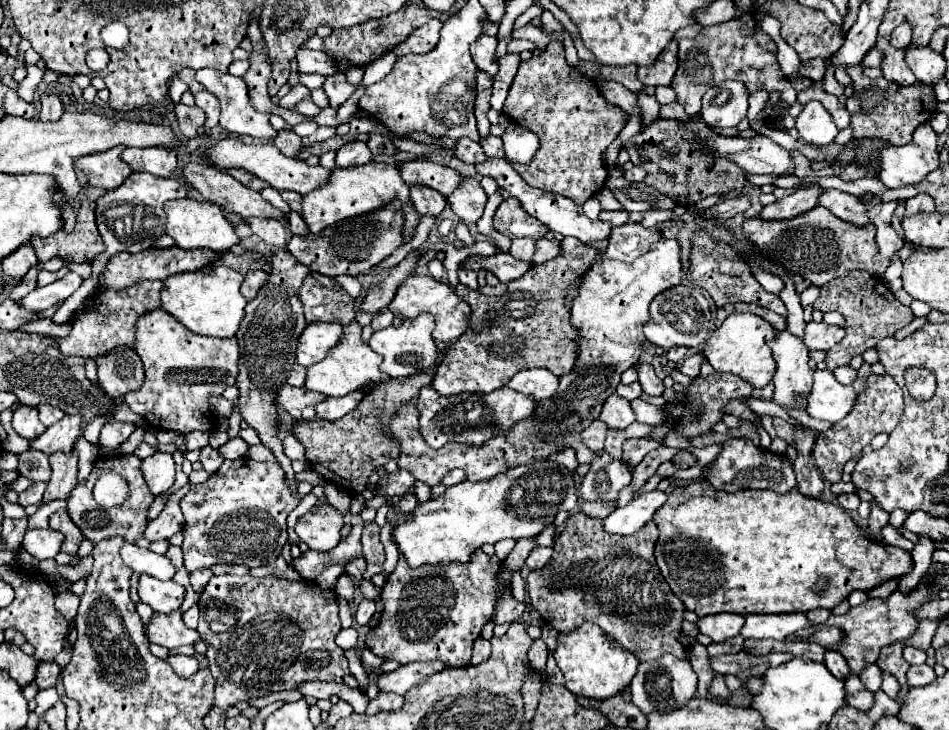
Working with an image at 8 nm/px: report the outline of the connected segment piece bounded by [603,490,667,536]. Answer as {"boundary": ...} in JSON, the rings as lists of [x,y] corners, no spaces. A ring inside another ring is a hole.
{"boundary":[[[653,490],[649,494],[643,494],[635,500],[631,500],[627,506],[623,508],[615,508],[605,520],[603,520],[603,528],[605,532],[611,534],[619,534],[619,536],[629,536],[635,534],[639,528],[643,528],[647,522],[653,520],[655,510],[665,504],[667,494]]]}

